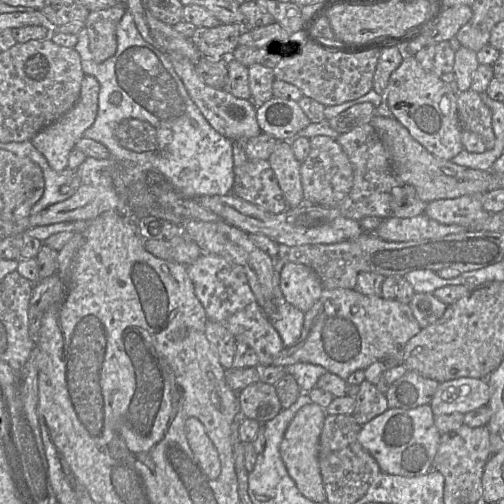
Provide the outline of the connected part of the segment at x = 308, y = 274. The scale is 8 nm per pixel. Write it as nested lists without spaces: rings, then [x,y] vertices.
[[[289,261],[280,270],[279,288],[284,300],[303,313],[319,300],[324,290],[311,268]]]

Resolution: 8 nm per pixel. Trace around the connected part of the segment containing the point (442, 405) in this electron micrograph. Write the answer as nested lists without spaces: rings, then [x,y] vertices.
[[[463,377],[440,383],[430,406],[434,416],[466,414],[487,405],[489,400],[487,379]]]

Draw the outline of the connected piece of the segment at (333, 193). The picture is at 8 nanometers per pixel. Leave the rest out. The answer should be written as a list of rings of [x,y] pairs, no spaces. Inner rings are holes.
[[[329,136],[310,139],[310,152],[300,165],[303,206],[335,206],[349,193],[353,183],[352,165],[341,145]]]

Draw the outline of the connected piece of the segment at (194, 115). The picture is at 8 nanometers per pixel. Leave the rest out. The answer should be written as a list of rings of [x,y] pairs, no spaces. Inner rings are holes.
[[[126,10],[117,25],[116,53],[103,62],[97,62],[90,51],[87,28],[81,29],[77,36],[74,49],[80,55],[82,69],[86,75],[94,76],[100,85],[97,115],[93,124],[83,132],[83,137],[101,143],[110,152],[110,158],[106,160],[85,159],[77,168],[80,184],[97,185],[99,172],[116,167],[116,161],[134,163],[135,168],[141,168],[143,180],[130,185],[131,197],[127,200],[127,210],[118,213],[130,214],[135,220],[150,216],[147,213],[157,203],[157,197],[146,186],[149,171],[161,174],[186,199],[230,194],[234,183],[232,140],[219,134],[203,117],[168,56],[144,40],[130,11]],[[130,118],[148,122],[156,129],[169,129],[172,141],[160,151],[138,153],[123,148],[115,137],[115,129],[121,121]]]

